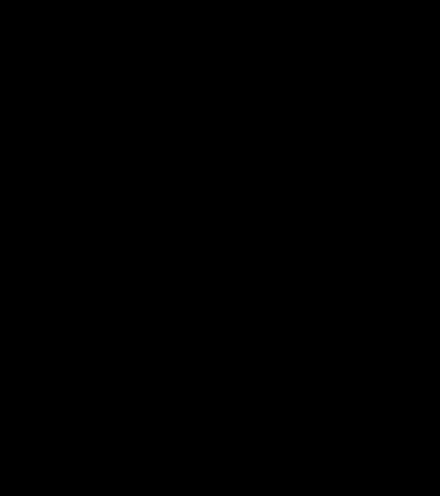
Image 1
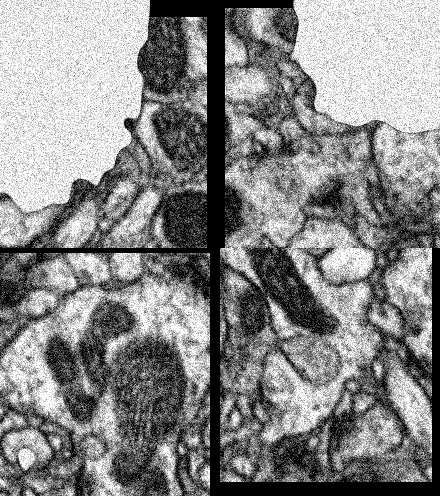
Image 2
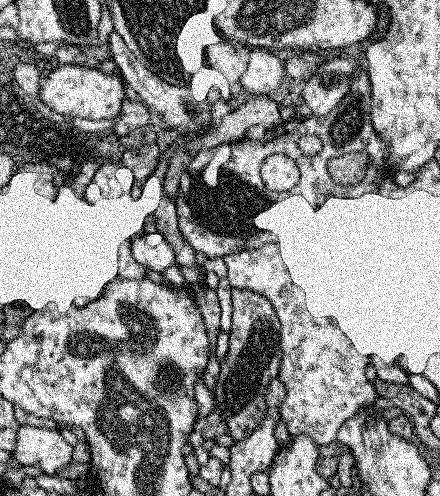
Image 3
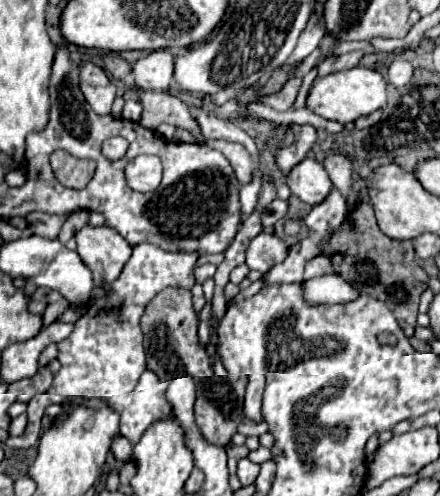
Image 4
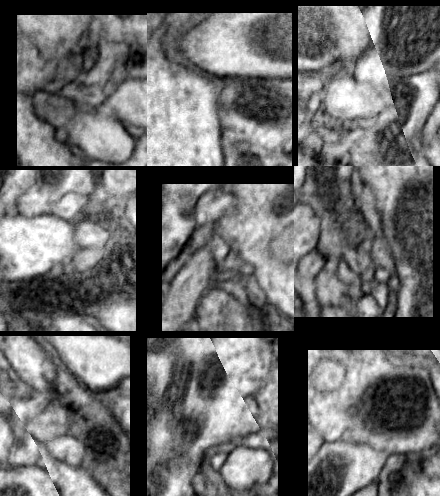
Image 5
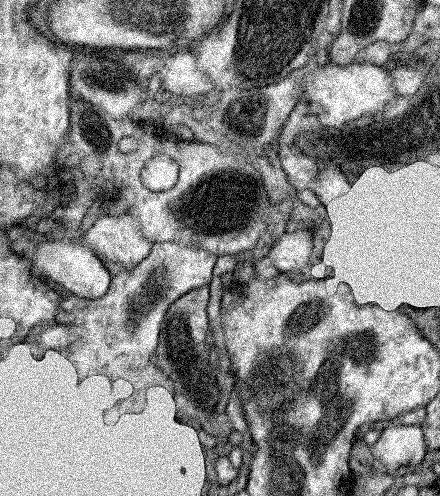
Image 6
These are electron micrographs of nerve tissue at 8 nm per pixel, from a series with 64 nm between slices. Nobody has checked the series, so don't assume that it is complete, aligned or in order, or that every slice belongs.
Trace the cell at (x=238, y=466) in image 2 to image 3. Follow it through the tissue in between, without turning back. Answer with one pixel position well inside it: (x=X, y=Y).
(x=258, y=481)

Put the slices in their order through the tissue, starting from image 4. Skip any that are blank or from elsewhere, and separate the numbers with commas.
4, 3, 6, 5, 2

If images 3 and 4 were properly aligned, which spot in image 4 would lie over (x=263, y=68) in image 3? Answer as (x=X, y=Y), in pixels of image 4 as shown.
(x=159, y=69)

